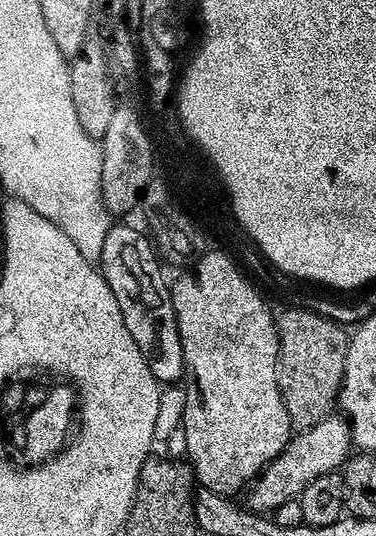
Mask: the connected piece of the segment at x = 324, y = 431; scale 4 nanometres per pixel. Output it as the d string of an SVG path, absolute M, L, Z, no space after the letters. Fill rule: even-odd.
M341 415L325 416L311 428L301 429L297 434L291 435L281 454L250 485L248 489L250 511L272 514L277 508L284 506L284 502L297 500L308 486L308 482L320 478L320 474L339 471L351 452L350 421Z

